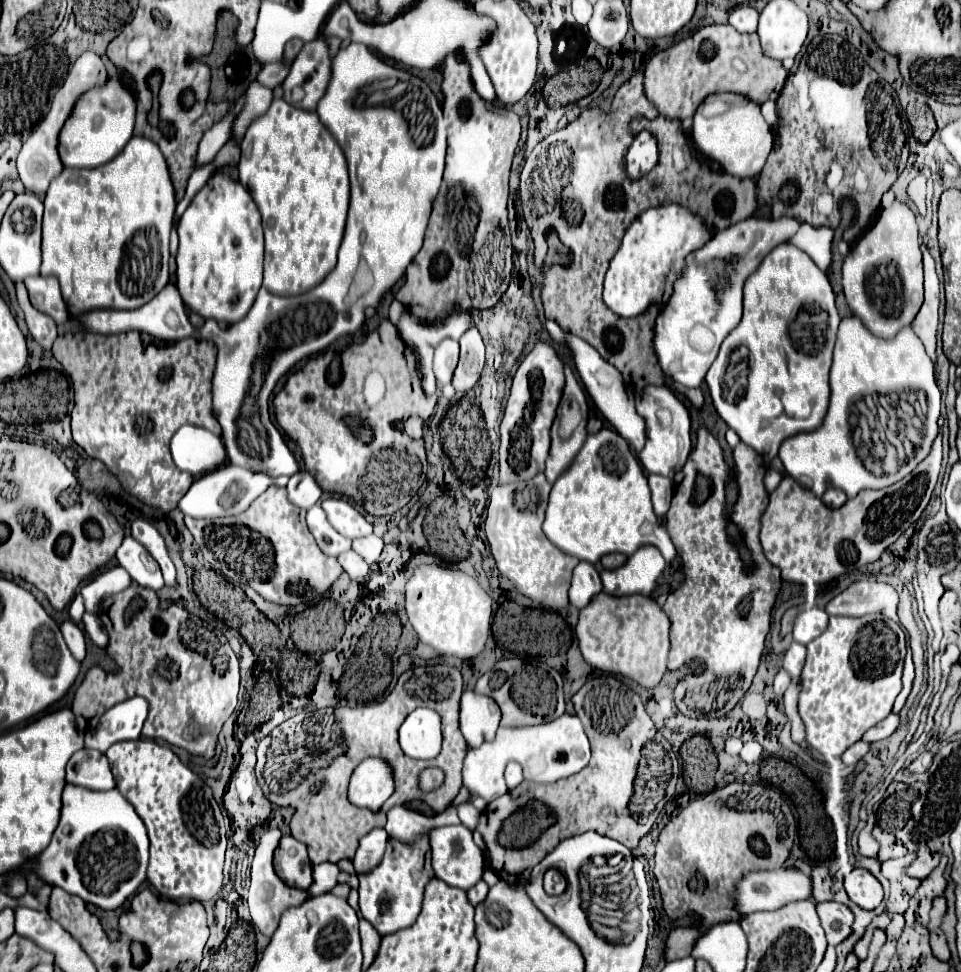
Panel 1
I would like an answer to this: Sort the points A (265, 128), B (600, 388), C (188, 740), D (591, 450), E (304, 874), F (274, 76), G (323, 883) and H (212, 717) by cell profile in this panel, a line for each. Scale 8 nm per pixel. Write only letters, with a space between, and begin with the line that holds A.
A
B
C H
D
E
F
G

